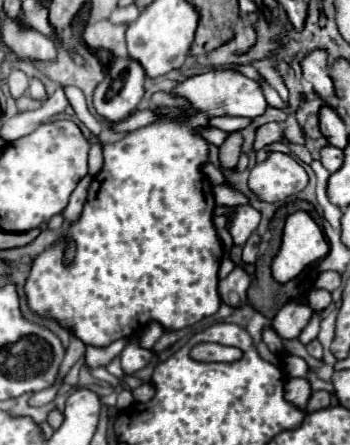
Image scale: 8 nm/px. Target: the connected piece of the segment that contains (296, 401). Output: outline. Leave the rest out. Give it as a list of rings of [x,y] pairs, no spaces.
[[[287,379],[285,381],[285,399],[293,403],[295,407],[301,407],[301,411],[307,407],[307,401],[311,397],[311,385],[307,379]]]

